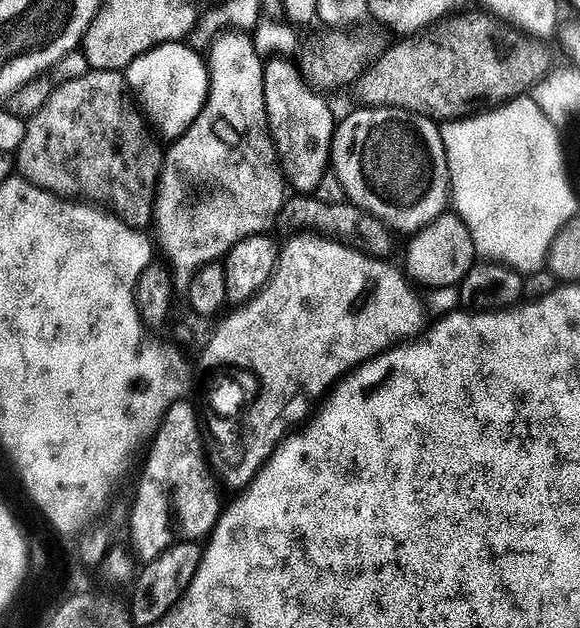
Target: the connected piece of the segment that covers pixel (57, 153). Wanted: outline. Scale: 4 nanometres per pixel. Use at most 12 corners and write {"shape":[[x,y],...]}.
{"shape":[[120,71],[66,82],[18,173],[57,197],[156,216],[166,156]]}

